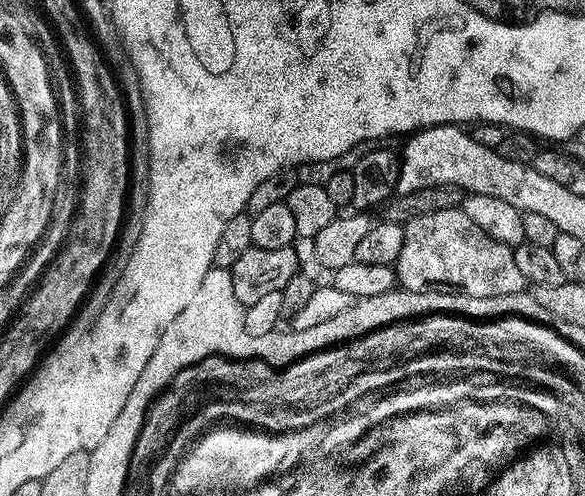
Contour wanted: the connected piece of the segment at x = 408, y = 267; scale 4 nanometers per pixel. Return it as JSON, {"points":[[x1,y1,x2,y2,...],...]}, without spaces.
{"points":[[462,207,434,211,403,225,405,243,393,268,400,286,409,291,460,293,461,295,513,295,528,288,525,275,513,259,514,248,497,243]]}

